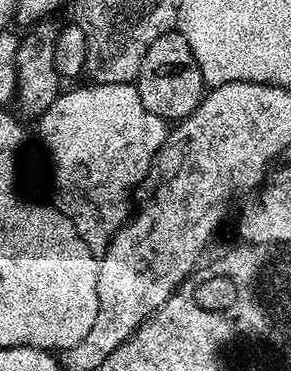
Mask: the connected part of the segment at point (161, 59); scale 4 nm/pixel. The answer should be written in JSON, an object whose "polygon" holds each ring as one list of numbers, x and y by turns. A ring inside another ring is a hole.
{"polygon":[[180,31,159,35,159,39,155,39,151,47,147,47,147,55,143,55,135,84,139,99,143,99,143,107,147,107,151,115,159,115,167,123,176,123,191,115,207,92,199,63]]}

